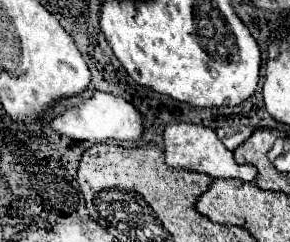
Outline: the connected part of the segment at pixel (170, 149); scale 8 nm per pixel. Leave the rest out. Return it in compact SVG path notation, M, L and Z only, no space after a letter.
M171 124L165 128L165 162L171 168L183 168L183 170L193 170L193 172L203 172L209 174L211 178L237 178L243 182L255 182L257 168L245 164L239 166L233 158L233 152L229 152L219 140L215 130L205 128L205 126L195 126L195 124Z

